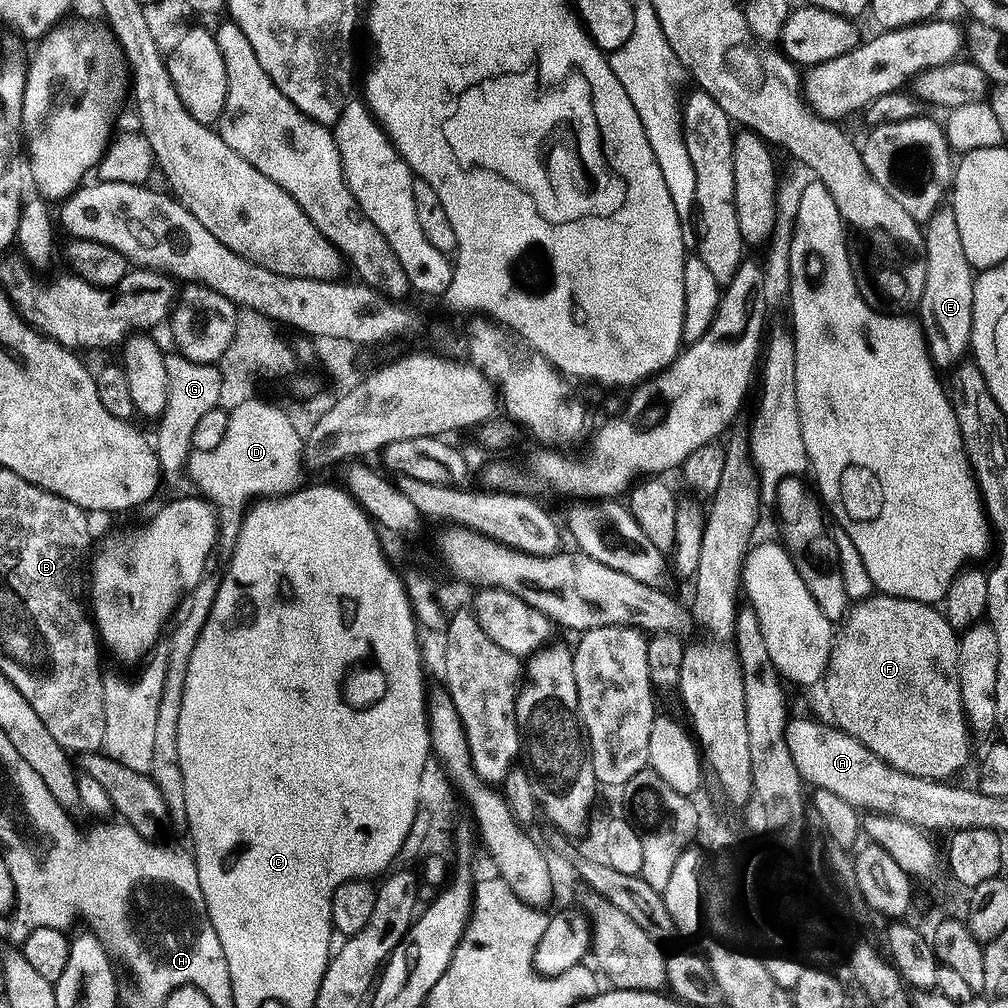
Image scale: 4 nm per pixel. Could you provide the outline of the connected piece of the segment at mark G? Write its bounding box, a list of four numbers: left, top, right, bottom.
[154,352,225,479]

